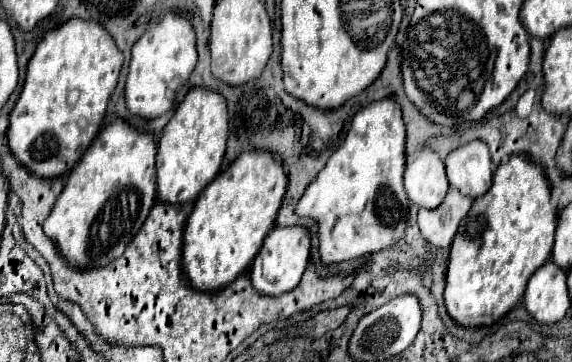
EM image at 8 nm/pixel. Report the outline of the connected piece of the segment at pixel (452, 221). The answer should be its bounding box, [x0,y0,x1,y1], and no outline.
[417,187,473,249]

